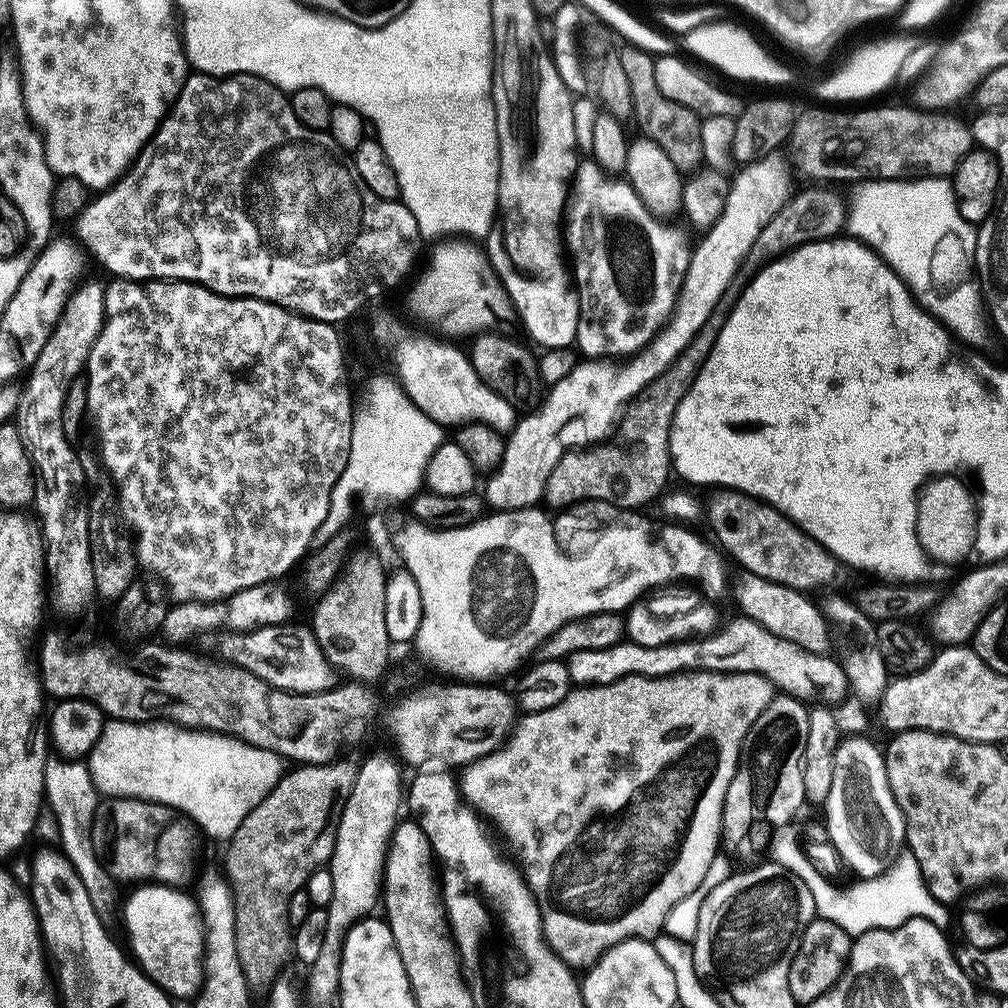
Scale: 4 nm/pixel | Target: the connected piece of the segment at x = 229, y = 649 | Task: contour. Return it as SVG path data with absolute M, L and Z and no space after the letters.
M291 623L275 624L265 628L254 628L250 632L225 631L220 640L220 656L225 665L235 666L242 670L262 678L272 688L280 688L284 692L327 692L333 687L334 670L316 641L316 635L312 633L311 627L292 628Z

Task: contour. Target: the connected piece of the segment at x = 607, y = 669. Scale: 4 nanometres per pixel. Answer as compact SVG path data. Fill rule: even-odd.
M747 618L739 619L732 620L729 624L721 623L707 634L701 634L691 640L678 640L675 644L638 646L631 642L621 642L606 650L578 650L578 654L569 656L566 661L570 678L573 685L587 686L609 684L627 676L673 676L675 672L757 672L768 677L773 689L805 702L811 701L811 696L816 695L825 696L828 700L840 700L844 695L849 695L848 679L840 660L831 660L831 655L821 652L802 650L802 646L794 646L794 642L778 638L778 634L770 634L770 630L766 630L758 622Z

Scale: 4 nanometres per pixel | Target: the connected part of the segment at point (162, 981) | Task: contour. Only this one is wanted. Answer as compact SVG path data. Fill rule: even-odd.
M141 883L131 890L133 892L124 904L124 928L128 931L127 947L130 949L131 959L141 972L177 1001L187 1001L195 997L204 981L204 924L200 921L200 911L195 899L189 893L187 896L186 893L180 892L184 890L179 887L158 883Z

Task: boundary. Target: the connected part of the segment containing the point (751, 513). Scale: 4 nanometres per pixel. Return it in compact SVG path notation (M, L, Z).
M720 490L715 494L717 496L706 504L707 515L708 512L712 515L712 532L717 540L715 543L729 557L732 555L744 567L745 573L766 578L770 582L778 582L782 586L805 594L815 593L815 588L828 588L835 582L836 575L842 571L836 557L831 552L827 552L813 536L803 532L790 517L782 515L777 508L770 507L763 500L756 500L752 496L745 495L744 492Z

